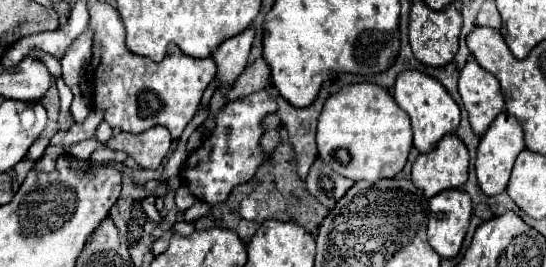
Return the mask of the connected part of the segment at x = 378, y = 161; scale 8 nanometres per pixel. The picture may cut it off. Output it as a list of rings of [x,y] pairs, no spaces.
[[[354,83],[326,99],[318,117],[316,143],[318,157],[334,173],[352,181],[378,181],[402,171],[412,147],[412,127],[408,113],[396,105],[388,89],[372,83]]]

